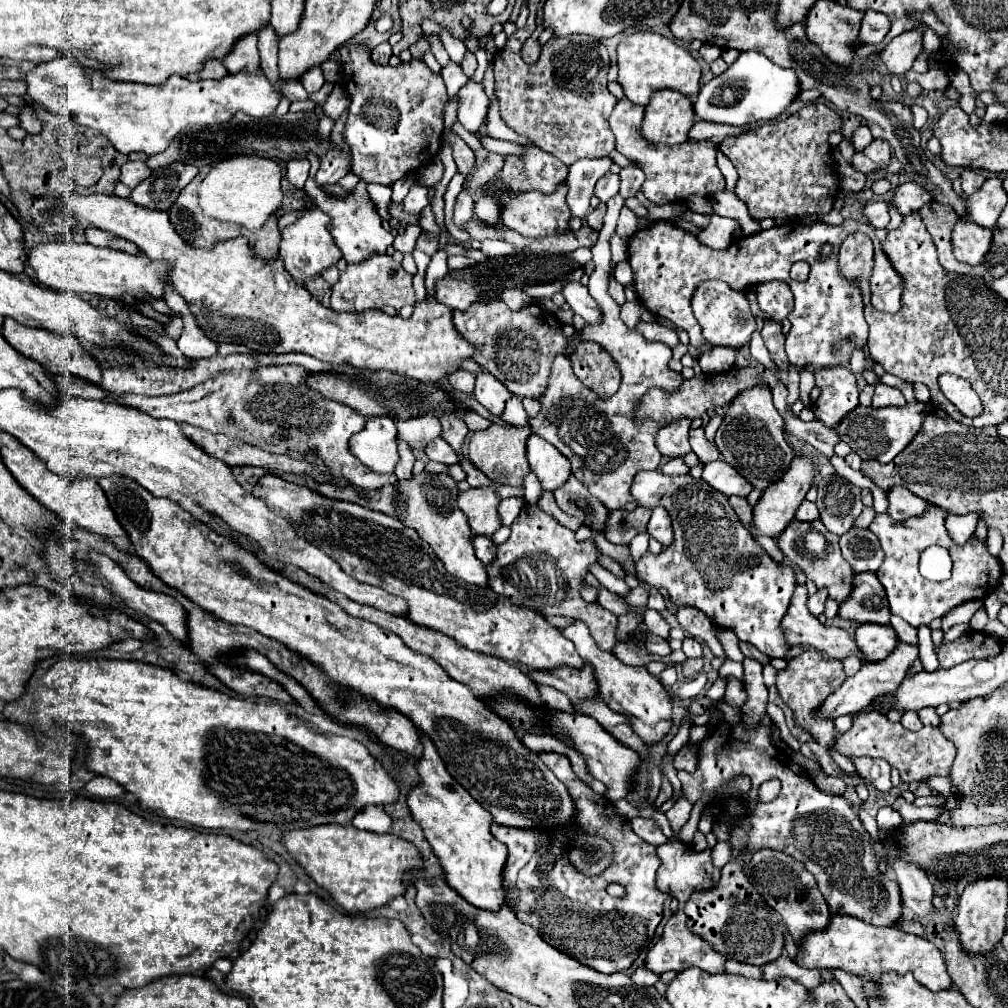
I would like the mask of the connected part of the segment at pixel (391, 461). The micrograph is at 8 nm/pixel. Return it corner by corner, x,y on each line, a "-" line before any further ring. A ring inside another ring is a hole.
373,417
367,427
351,437
353,455
375,473
393,473
399,455
395,443
397,427
391,417

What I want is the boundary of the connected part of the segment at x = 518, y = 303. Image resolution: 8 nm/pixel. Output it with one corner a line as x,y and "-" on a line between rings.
501,289
499,291
499,297
511,307
511,309
519,309
519,307
523,307
523,305
529,305
529,303
533,303
533,299
529,297
529,295
525,295
521,289

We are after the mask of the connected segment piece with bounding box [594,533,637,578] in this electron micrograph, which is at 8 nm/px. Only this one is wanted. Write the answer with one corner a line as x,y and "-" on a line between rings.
597,533
598,535
594,536
594,542
599,549
599,551
611,557
613,560
618,562
621,567
631,573
634,577
637,578
635,573
634,561
630,555
629,547
626,545
615,545
609,542
602,533

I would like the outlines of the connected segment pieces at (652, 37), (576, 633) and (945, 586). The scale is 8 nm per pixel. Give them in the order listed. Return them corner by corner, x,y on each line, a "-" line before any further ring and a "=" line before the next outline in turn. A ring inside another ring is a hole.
635,31
633,35
623,37
617,45
617,67
617,83
623,87
625,97
635,105
647,105
655,91
667,87
677,89
687,97
695,97
699,93
699,63
691,57
687,49
655,31
=
577,621
575,625
563,629
565,637
571,639
577,645
577,653
585,659
585,663
591,663
595,667
595,677
599,685
599,699
605,701
615,713
621,713
629,717
635,733
645,743
659,743
665,739
673,725
673,711
671,711
671,693
665,689
665,685
653,677
645,667
631,667
621,663
617,657
613,657
609,651
601,651
593,637
589,635
589,629
583,621
=
929,505
923,515
909,517
905,521
893,521
887,513
877,515
869,525
869,531
877,535
881,547
885,551
885,561
881,569
877,569
877,577
887,591
887,599
891,605
891,613
903,617
909,625
929,625
933,619
943,617
953,607
971,601
971,599
985,599
999,587
999,579
1003,575
1001,563
987,551
987,543
971,537
965,545
955,545
945,529
945,519
949,513
937,505
-
929,545
941,545
949,551
953,559
953,575
947,581
933,583
921,577
919,573
919,555

